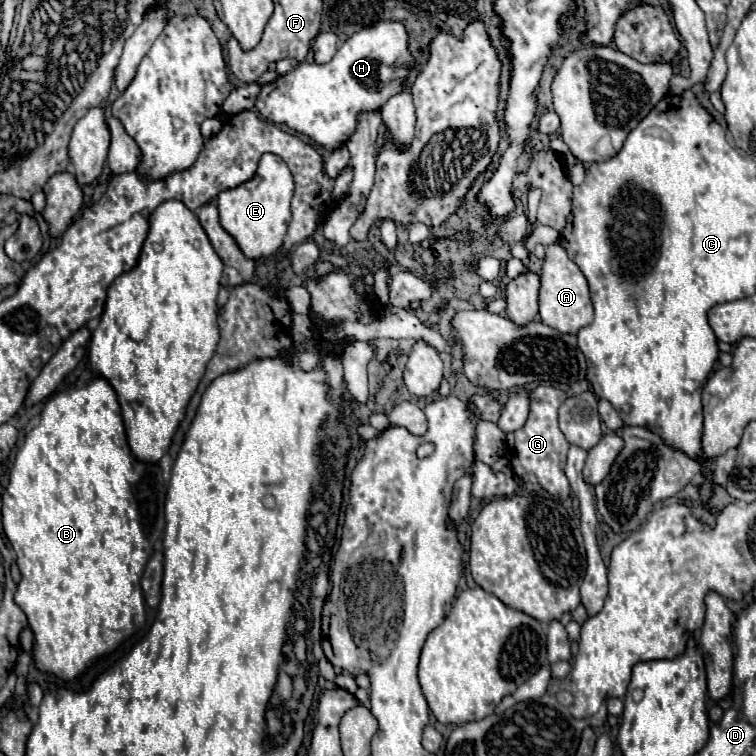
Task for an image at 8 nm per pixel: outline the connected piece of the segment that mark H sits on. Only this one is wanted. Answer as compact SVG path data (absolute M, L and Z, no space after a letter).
M381 22L373 28L363 28L355 32L343 46L337 50L331 62L327 64L299 64L293 72L279 76L275 82L261 86L257 96L257 110L275 124L287 124L291 130L313 138L317 144L325 148L339 148L351 136L353 128L357 126L357 112L371 112L379 110L385 100L401 90L401 82L409 76L411 54L407 50L407 32L405 26L399 22Z

